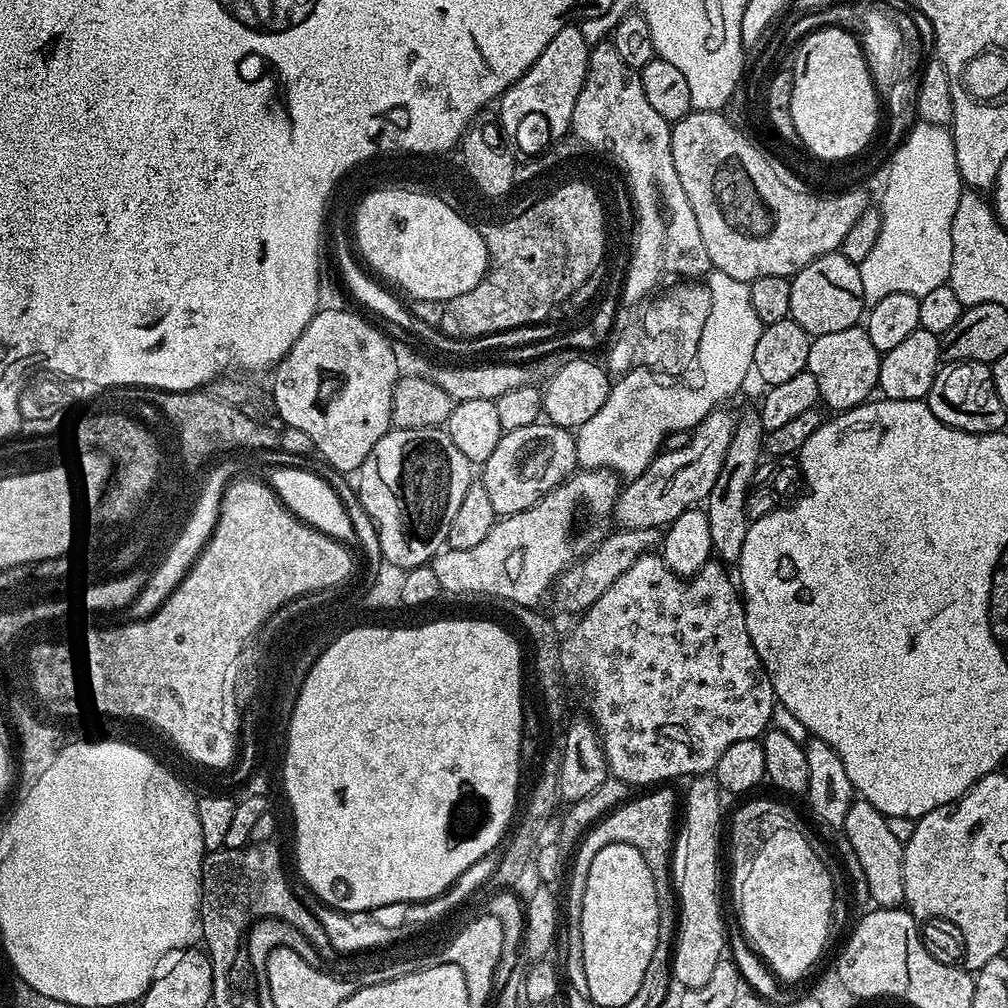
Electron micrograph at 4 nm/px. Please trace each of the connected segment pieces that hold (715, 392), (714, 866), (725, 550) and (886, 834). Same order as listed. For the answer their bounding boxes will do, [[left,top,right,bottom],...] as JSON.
[[575,270,766,478],[670,775,726,989],[706,407,765,561],[842,798,904,908]]

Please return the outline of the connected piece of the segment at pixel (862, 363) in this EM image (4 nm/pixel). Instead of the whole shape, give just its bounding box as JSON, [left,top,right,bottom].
[806,326,881,413]

